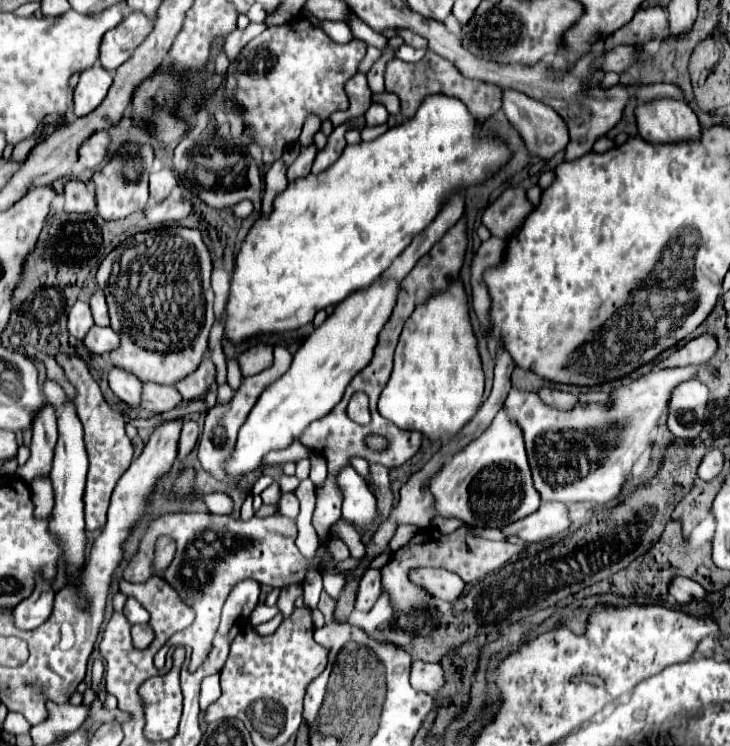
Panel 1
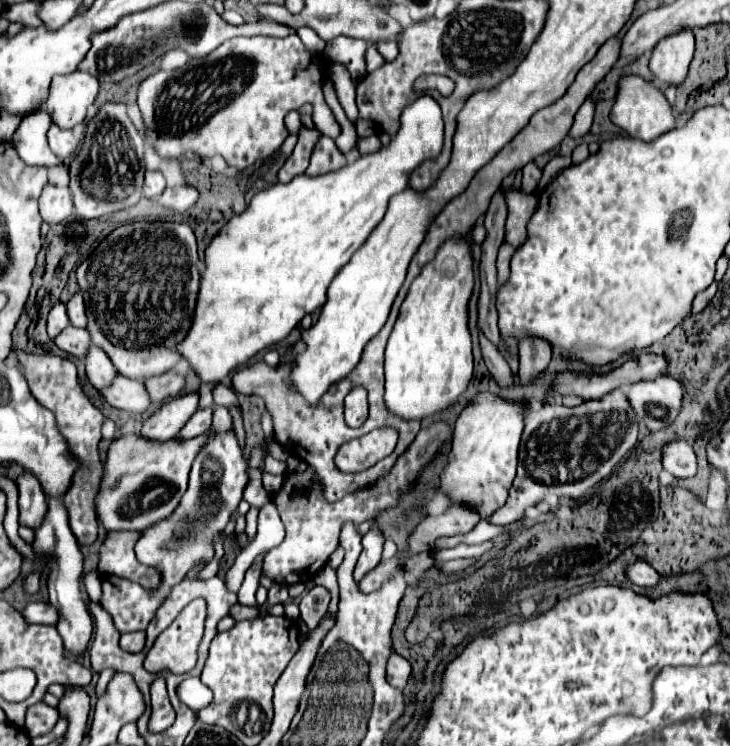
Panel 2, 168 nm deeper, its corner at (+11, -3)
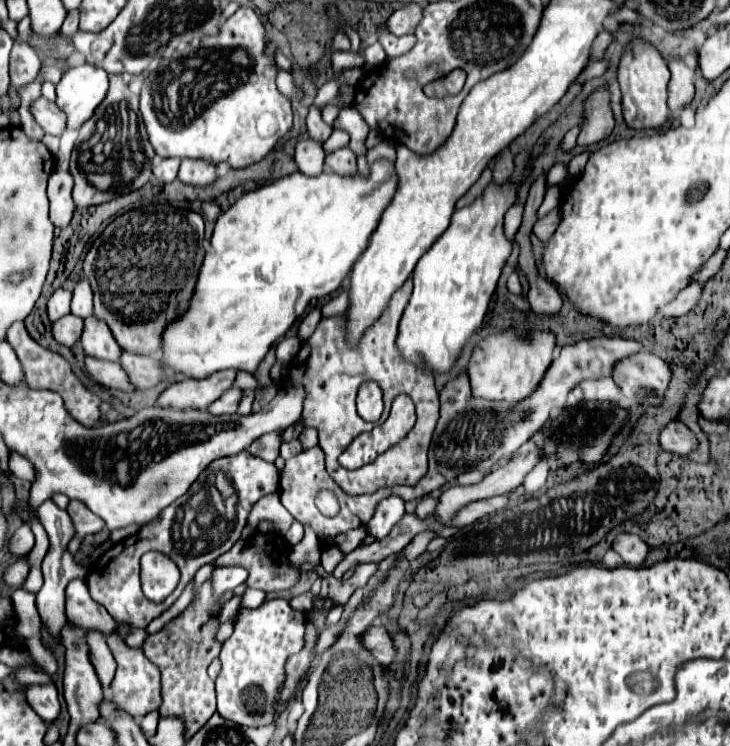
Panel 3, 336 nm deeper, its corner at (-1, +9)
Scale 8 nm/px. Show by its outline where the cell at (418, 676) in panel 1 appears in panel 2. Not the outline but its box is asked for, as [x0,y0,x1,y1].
[386,652,412,690]

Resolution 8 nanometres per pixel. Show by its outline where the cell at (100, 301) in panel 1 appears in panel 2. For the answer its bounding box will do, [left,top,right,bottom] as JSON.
[66,294,86,328]

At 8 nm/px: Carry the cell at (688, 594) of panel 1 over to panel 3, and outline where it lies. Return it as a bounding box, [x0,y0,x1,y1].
[612,534,650,566]

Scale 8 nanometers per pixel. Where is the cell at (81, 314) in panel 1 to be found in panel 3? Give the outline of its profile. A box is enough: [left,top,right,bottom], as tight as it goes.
[48,288,72,320]

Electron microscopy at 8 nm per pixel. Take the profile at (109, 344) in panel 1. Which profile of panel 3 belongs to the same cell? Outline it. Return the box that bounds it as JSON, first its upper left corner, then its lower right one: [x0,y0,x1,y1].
[54,316,84,346]

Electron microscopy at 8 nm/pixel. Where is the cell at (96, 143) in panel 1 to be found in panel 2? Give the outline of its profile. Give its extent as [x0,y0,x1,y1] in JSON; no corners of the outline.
[48,124,78,158]

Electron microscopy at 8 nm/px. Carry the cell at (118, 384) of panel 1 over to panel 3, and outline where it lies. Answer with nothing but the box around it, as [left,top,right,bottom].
[82,318,122,362]

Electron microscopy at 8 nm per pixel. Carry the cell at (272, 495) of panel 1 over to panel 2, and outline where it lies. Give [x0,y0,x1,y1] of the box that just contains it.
[246,508,258,540]

